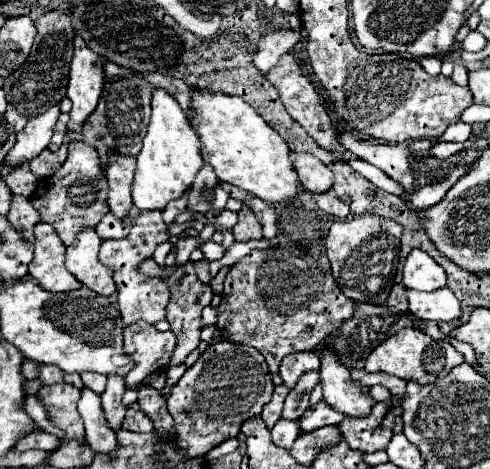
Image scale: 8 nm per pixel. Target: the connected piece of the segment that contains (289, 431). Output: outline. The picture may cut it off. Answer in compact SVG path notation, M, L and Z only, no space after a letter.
M280 419L274 429L272 429L272 441L282 447L282 449L290 449L294 439L300 435L298 431L298 421L286 421L286 419Z

